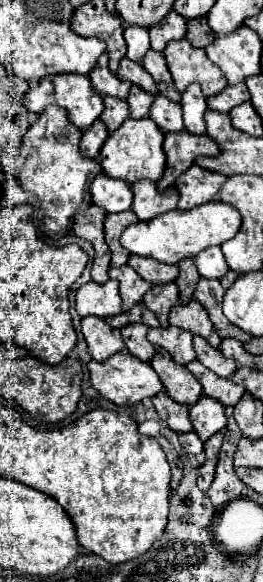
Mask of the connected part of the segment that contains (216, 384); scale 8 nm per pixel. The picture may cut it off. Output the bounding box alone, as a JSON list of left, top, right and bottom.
[186,359,246,407]

